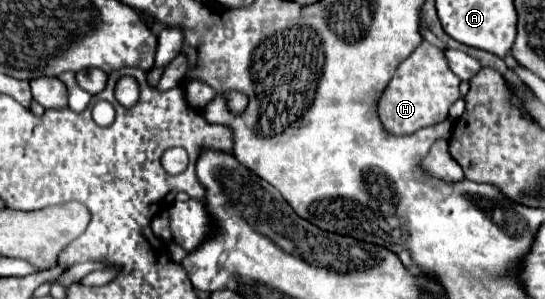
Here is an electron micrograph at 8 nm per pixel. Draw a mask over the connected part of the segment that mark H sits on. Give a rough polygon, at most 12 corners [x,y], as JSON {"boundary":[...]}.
{"boundary":[[422,41],[378,103],[406,135],[448,117],[460,79],[444,49]]}

